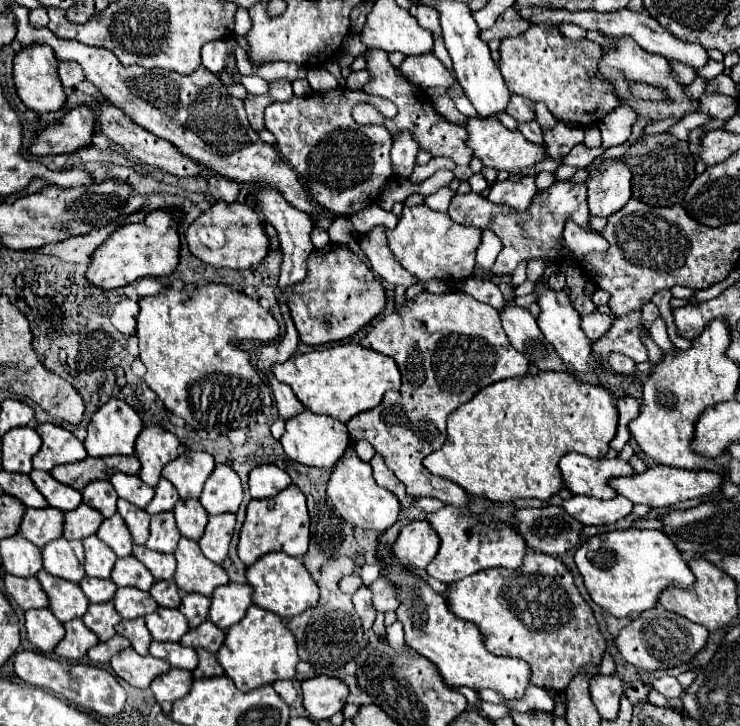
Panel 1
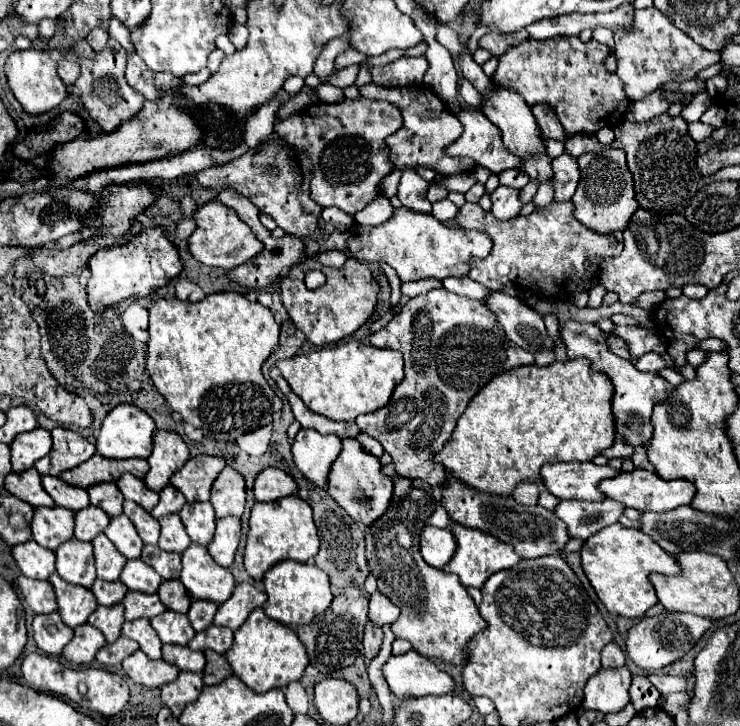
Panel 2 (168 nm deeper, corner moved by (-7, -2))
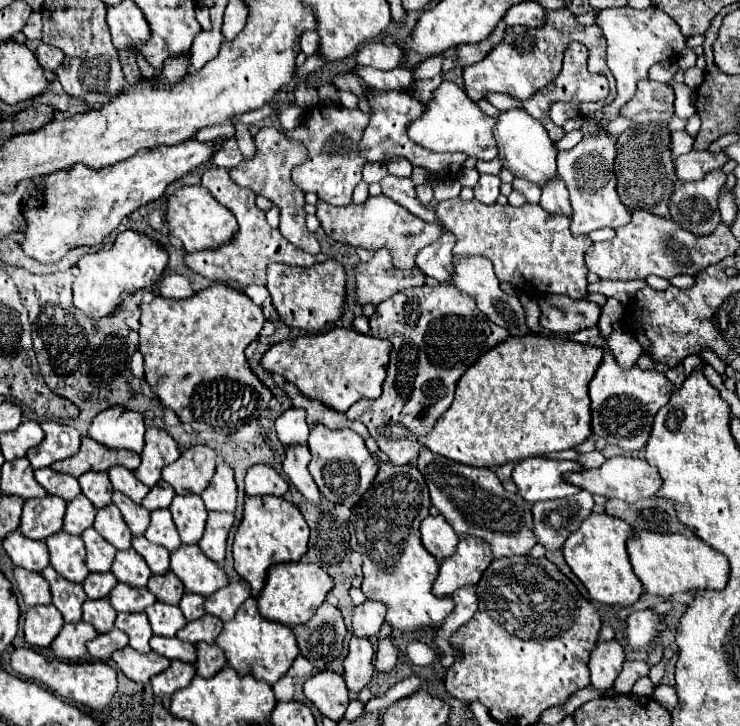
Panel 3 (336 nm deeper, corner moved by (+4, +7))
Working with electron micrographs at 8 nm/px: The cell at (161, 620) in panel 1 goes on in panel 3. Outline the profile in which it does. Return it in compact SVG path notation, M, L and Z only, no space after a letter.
M153 603L145 609L151 629L155 635L161 637L175 637L175 633L185 627L187 619L181 615L181 609L177 605L167 605L167 603Z

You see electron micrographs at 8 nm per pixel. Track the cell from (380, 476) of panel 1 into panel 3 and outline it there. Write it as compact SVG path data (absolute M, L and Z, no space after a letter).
M379 461L379 473L373 485L351 509L347 523L351 547L363 557L361 591L367 599L385 603L385 621L403 633L437 631L455 607L453 597L437 597L433 593L439 563L425 551L419 539L419 525L429 515L429 507L427 483L415 465L397 467Z

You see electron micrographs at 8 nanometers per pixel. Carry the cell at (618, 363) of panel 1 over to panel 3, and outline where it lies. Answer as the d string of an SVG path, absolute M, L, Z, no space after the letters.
M545 295L539 299L541 325L549 333L569 335L581 329L597 327L599 305L583 299L571 299L567 295Z

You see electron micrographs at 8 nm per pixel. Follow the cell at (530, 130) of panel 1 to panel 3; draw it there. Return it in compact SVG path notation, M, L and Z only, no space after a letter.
M515 177L513 181L513 189L523 193L527 197L529 203L537 203L539 201L539 195L541 195L541 187L533 181L527 181L527 179L521 179L521 177Z

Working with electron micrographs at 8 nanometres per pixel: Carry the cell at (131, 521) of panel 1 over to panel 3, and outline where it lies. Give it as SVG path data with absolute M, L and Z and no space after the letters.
M113 491L113 503L123 513L123 519L125 519L125 523L131 529L133 535L143 535L147 531L147 527L149 527L149 511L143 505L133 503L121 491Z

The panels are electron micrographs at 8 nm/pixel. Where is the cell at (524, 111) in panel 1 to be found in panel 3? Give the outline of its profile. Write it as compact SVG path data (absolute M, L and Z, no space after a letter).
M571 43L571 47L565 51L563 69L561 69L559 77L557 77L553 83L545 85L541 91L537 91L531 99L525 99L525 101L523 101L523 107L527 109L527 113L529 113L533 119L537 119L537 121L543 123L543 127L547 129L547 133L549 133L549 137L551 137L553 141L559 141L559 139L565 135L565 131L563 131L563 127L557 127L557 125L551 121L551 117L549 117L549 105L555 103L555 101L575 101L575 99L599 101L599 99L605 99L607 93L609 93L607 79L605 79L603 75L593 75L593 73L587 71L587 49L585 49L581 43Z

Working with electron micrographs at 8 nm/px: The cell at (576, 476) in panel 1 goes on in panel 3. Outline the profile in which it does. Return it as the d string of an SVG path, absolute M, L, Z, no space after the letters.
M529 457L515 465L513 481L519 487L519 495L529 503L547 499L565 499L579 491L579 487L565 483L565 473L583 469L585 467L577 461Z

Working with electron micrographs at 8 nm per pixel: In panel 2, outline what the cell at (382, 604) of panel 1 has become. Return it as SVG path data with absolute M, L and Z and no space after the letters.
M374 592L370 596L370 610L368 610L368 620L374 626L384 626L392 624L398 618L398 608L380 592Z

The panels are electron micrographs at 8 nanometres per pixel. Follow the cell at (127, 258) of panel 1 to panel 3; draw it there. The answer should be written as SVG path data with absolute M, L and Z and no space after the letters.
M123 231L117 235L109 251L97 251L83 255L77 263L79 277L73 281L73 305L81 309L89 319L101 319L113 315L115 307L143 287L153 285L165 271L169 255L163 245L141 235L137 231Z

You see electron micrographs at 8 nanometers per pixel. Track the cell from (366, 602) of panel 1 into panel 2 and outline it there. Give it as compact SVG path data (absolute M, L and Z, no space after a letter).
M366 624L366 632L364 632L364 640L362 640L362 646L364 646L364 654L368 660L376 658L378 652L380 652L380 646L382 646L382 628L376 628L372 624Z

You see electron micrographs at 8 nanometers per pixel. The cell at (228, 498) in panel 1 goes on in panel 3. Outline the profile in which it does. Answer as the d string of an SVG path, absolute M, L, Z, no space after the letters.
M219 461L215 475L201 493L201 499L205 501L207 511L235 511L235 501L237 501L237 485L233 479L233 469Z

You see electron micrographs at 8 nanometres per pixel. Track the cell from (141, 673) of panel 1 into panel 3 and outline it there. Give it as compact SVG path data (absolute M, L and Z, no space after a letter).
M125 647L121 651L113 653L113 661L117 667L133 681L137 683L149 683L149 679L169 667L169 659L163 655L157 655L155 651L143 655L137 653L133 647Z

